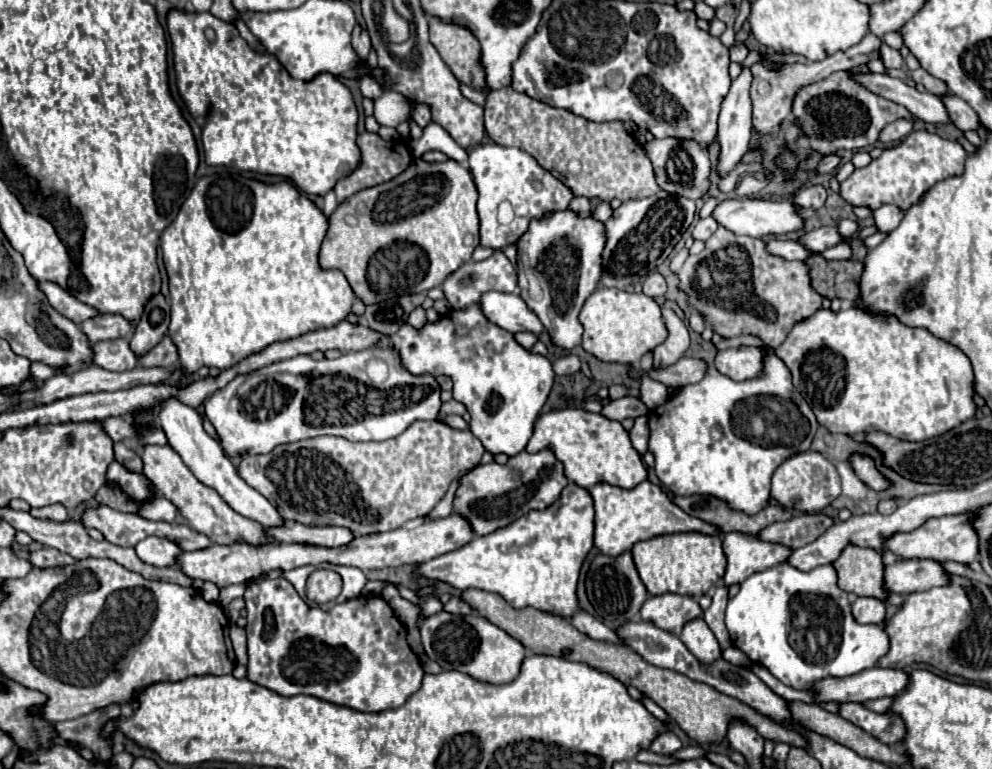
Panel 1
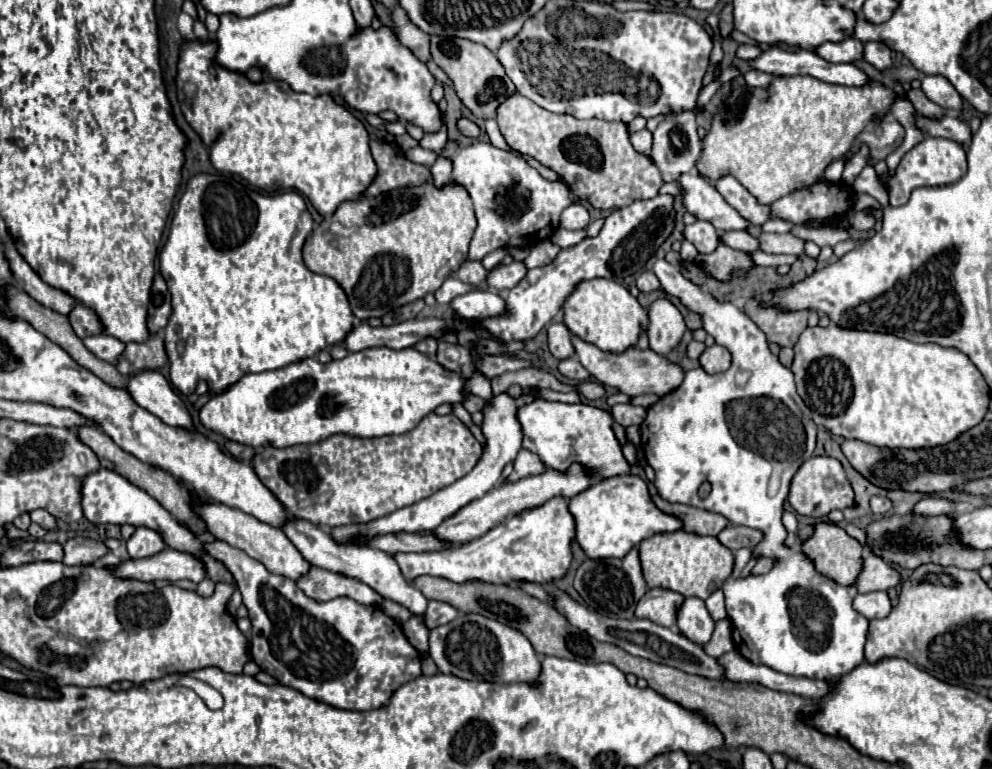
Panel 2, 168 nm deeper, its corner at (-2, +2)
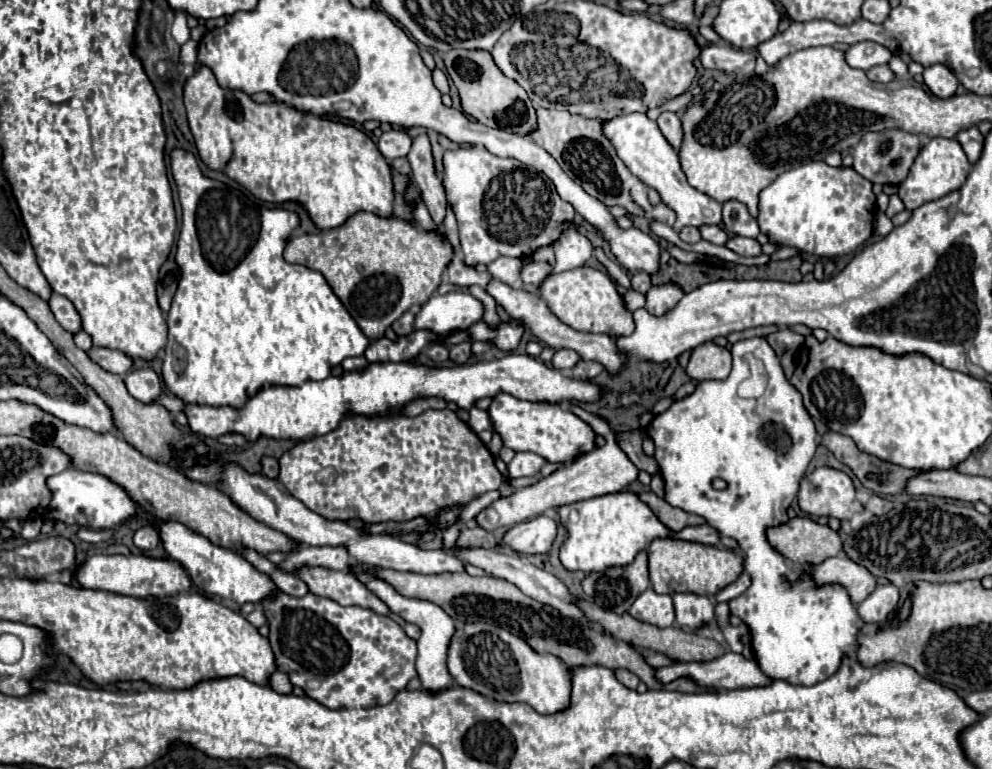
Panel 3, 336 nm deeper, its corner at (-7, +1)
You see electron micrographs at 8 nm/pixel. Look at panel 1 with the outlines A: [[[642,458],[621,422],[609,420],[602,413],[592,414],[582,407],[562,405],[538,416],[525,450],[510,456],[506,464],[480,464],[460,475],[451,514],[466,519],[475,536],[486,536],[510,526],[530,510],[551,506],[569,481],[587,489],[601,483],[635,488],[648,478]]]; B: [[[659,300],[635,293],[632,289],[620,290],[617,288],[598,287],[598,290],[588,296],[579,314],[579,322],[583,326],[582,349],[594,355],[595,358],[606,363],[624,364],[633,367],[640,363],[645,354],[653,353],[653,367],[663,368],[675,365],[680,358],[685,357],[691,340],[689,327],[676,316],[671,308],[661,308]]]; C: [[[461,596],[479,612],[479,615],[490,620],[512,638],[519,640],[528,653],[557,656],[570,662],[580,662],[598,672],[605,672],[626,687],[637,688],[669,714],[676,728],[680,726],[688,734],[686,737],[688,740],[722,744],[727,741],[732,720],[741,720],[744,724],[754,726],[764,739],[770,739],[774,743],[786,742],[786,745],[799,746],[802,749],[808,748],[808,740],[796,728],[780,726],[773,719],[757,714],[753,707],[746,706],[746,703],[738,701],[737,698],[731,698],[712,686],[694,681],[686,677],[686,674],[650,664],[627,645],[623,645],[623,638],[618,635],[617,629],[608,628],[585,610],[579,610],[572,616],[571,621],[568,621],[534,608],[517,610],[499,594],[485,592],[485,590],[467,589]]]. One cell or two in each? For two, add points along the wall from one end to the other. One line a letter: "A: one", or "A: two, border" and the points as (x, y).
A: two, border (525, 450), (535, 452), (548, 446), (563, 466), (564, 475), (569, 480)
B: two, border (661, 308), (667, 334), (653, 352)
C: two, border (571, 621), (577, 629), (594, 639), (622, 645)

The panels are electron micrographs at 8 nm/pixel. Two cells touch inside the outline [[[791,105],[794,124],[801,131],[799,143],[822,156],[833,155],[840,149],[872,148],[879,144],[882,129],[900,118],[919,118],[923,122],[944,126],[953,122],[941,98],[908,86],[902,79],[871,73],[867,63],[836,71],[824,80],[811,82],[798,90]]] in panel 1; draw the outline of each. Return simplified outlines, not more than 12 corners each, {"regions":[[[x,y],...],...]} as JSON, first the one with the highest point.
{"regions":[[[867,63],[798,90],[800,144],[822,156],[879,144],[912,118],[855,80]],[[887,74],[856,75],[912,119],[952,124],[944,102]]]}

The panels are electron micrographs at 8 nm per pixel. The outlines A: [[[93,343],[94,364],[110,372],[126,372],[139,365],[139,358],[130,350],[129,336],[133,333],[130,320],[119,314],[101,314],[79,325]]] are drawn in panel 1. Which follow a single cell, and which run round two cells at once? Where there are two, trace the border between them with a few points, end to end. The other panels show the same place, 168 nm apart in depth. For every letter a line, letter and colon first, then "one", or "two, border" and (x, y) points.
A: two, border (127, 338), (118, 337), (93, 343)

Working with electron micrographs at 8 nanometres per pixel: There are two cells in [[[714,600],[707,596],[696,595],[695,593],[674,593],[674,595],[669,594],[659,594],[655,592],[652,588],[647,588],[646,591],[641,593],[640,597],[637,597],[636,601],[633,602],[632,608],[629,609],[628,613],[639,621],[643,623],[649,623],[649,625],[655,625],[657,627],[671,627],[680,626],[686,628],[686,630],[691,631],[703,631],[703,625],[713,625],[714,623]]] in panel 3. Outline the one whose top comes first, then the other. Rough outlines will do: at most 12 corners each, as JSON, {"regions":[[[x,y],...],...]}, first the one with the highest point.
{"regions":[[[647,588],[628,613],[657,627],[676,624],[673,598]],[[674,593],[676,626],[703,631],[714,623],[714,600]]]}

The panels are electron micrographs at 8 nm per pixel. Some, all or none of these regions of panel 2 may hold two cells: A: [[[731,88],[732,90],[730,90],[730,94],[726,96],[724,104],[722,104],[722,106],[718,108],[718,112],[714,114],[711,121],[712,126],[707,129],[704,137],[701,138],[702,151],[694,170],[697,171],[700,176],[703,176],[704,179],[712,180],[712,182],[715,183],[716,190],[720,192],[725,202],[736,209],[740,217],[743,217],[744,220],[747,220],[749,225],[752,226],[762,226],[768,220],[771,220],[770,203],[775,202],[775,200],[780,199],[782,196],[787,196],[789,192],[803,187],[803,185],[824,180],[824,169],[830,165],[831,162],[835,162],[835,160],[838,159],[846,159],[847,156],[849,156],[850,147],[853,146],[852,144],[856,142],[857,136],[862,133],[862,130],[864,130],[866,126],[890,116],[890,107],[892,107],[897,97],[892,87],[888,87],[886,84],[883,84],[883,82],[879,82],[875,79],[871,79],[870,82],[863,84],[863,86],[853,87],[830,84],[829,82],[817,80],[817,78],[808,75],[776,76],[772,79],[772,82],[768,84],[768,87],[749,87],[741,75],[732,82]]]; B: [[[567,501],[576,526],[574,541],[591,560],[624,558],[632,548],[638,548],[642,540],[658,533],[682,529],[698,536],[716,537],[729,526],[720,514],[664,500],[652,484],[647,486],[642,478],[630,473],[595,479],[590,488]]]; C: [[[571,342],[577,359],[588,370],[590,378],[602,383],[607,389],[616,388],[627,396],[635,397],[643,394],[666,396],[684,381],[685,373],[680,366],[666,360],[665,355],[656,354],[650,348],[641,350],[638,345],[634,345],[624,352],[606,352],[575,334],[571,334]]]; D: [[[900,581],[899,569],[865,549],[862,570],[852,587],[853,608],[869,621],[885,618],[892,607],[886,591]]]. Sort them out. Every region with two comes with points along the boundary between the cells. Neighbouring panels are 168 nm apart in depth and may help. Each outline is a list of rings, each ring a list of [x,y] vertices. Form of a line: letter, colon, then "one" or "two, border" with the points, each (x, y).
A: two, border (715, 183), (724, 175), (732, 175), (761, 204), (768, 205)
B: two, border (647, 486), (649, 498), (662, 511), (677, 517), (681, 521), (681, 528)
C: one
D: two, border (885, 591), (874, 590), (854, 594)

